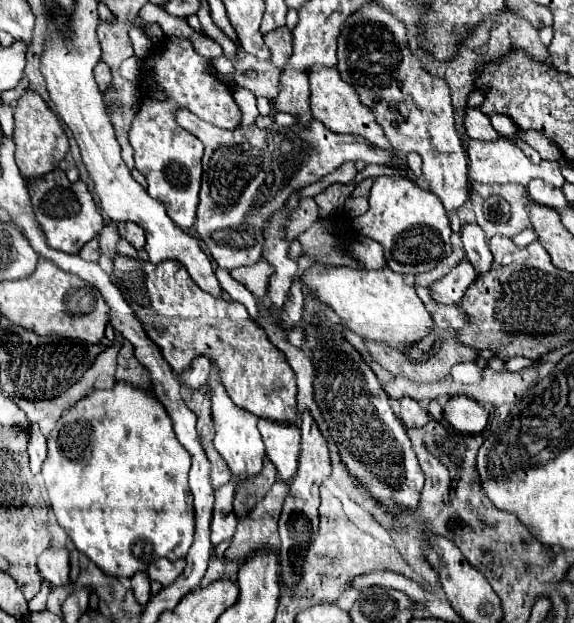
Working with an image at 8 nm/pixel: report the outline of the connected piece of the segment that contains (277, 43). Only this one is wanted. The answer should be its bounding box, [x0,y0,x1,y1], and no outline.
[265,27,293,65]

